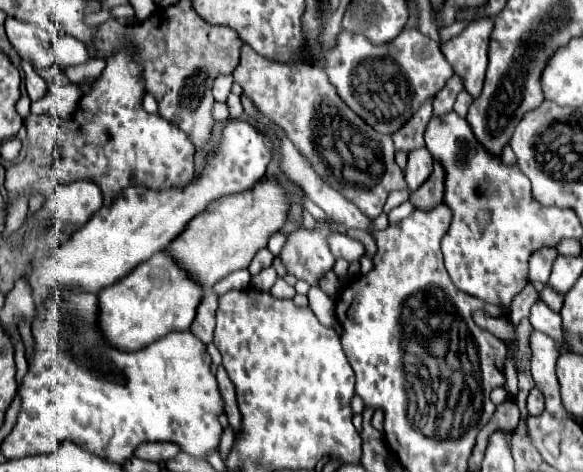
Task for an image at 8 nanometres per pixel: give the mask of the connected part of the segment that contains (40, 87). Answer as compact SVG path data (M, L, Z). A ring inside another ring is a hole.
M21 60L21 68L25 72L25 84L27 84L27 94L31 100L37 100L47 92L47 84L37 76L33 64L29 60Z

